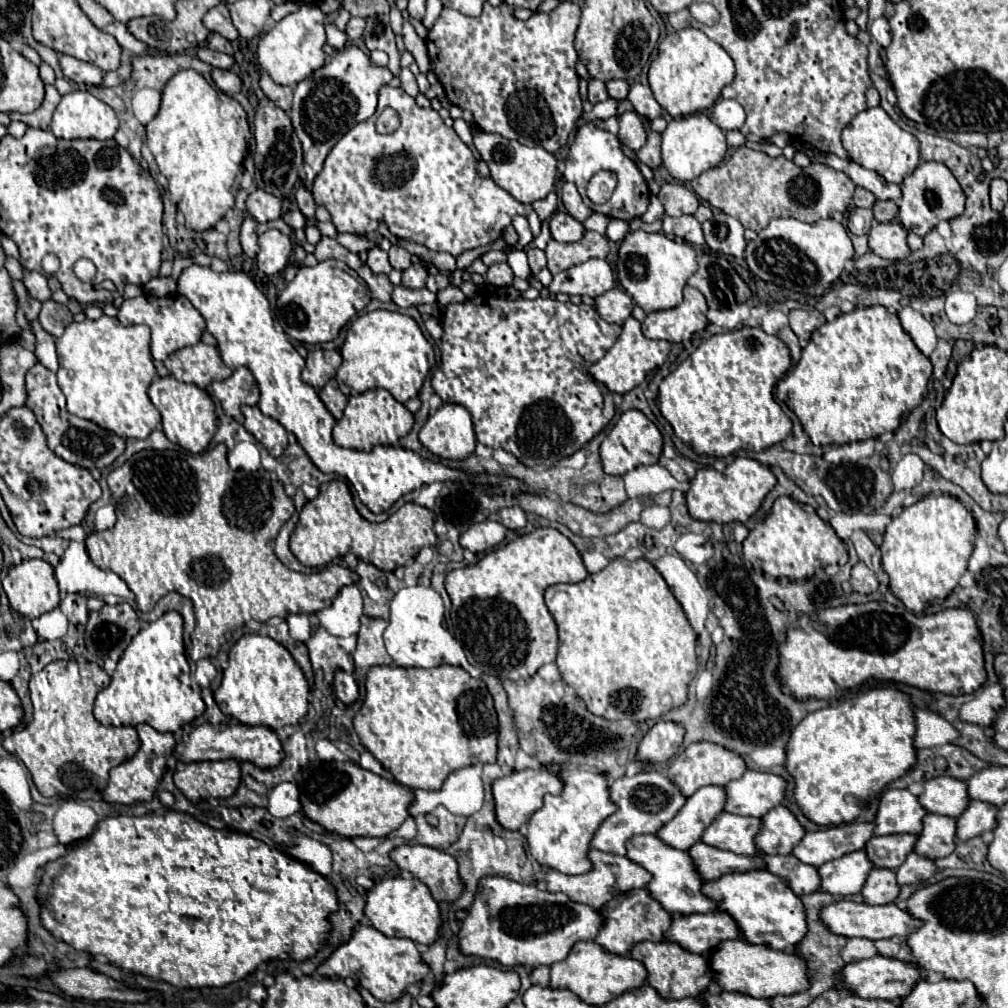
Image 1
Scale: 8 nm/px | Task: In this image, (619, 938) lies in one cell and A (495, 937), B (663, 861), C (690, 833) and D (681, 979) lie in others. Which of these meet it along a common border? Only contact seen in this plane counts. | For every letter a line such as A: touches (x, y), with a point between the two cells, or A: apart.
A: touches (601, 926)
B: touches (658, 901)
C: apart
D: touches (645, 941)

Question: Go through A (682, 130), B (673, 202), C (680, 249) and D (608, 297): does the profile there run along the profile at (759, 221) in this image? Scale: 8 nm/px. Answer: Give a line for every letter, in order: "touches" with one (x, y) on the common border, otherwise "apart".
A: touches (709, 169)
B: touches (695, 193)
C: apart
D: apart

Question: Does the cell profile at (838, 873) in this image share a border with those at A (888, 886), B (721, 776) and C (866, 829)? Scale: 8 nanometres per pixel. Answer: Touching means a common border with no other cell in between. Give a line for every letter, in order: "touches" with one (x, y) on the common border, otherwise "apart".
A: touches (866, 879)
B: apart
C: touches (841, 856)

